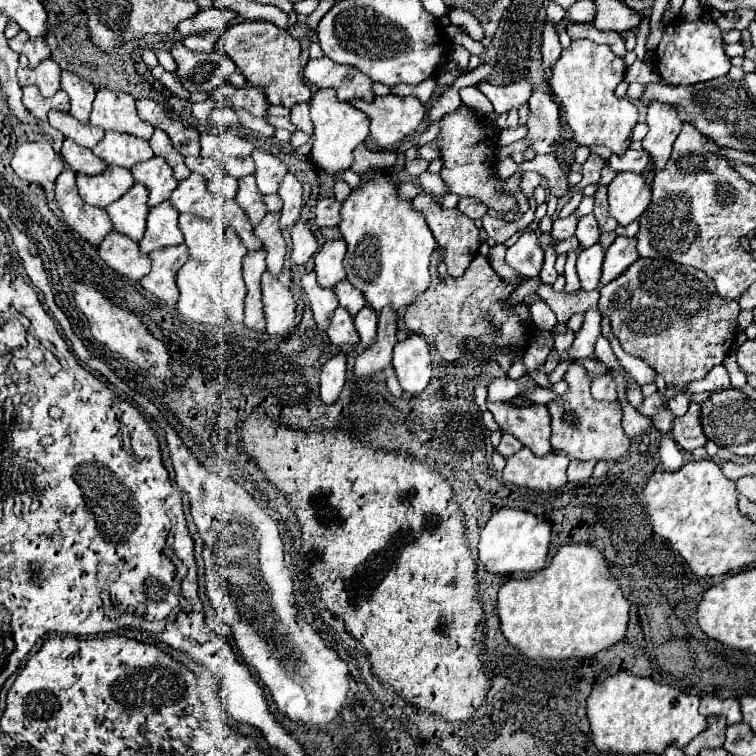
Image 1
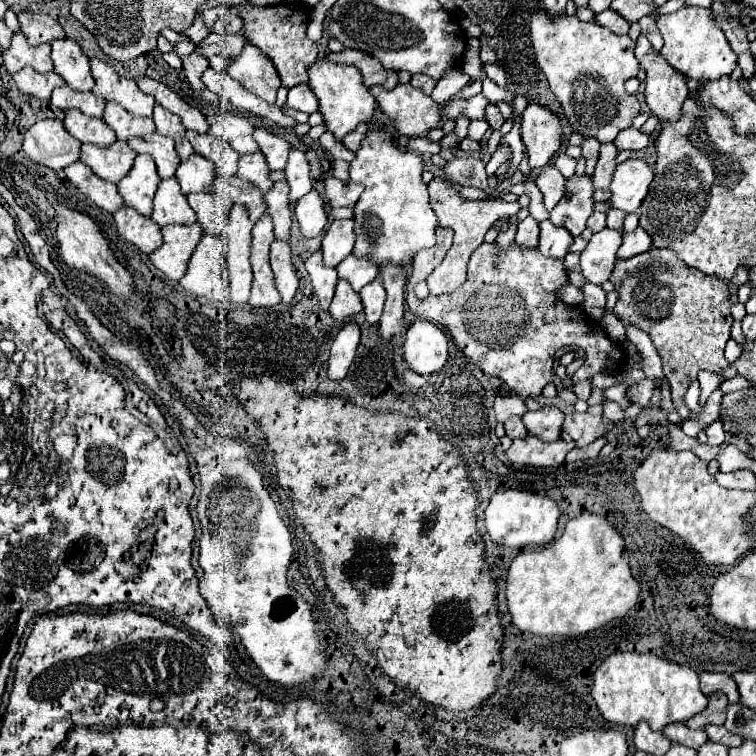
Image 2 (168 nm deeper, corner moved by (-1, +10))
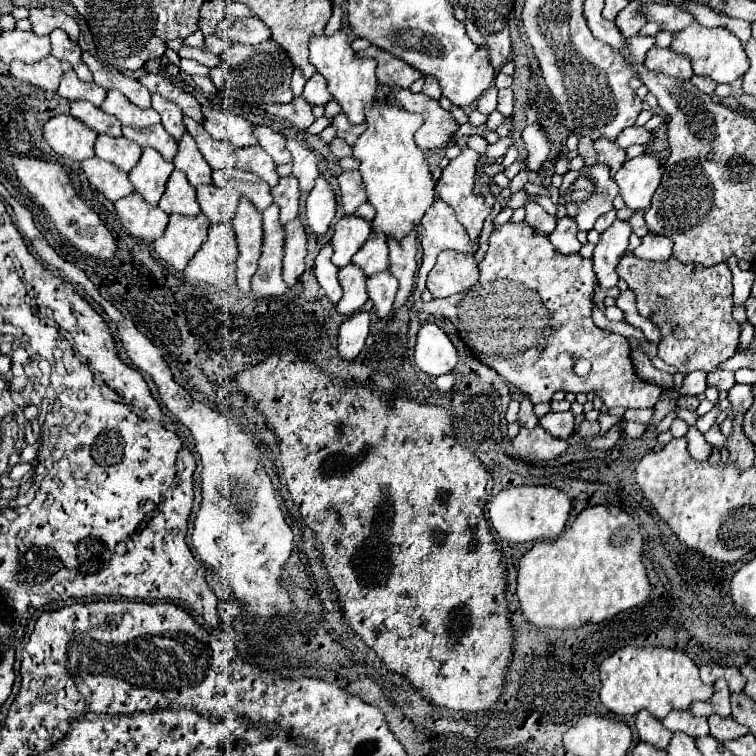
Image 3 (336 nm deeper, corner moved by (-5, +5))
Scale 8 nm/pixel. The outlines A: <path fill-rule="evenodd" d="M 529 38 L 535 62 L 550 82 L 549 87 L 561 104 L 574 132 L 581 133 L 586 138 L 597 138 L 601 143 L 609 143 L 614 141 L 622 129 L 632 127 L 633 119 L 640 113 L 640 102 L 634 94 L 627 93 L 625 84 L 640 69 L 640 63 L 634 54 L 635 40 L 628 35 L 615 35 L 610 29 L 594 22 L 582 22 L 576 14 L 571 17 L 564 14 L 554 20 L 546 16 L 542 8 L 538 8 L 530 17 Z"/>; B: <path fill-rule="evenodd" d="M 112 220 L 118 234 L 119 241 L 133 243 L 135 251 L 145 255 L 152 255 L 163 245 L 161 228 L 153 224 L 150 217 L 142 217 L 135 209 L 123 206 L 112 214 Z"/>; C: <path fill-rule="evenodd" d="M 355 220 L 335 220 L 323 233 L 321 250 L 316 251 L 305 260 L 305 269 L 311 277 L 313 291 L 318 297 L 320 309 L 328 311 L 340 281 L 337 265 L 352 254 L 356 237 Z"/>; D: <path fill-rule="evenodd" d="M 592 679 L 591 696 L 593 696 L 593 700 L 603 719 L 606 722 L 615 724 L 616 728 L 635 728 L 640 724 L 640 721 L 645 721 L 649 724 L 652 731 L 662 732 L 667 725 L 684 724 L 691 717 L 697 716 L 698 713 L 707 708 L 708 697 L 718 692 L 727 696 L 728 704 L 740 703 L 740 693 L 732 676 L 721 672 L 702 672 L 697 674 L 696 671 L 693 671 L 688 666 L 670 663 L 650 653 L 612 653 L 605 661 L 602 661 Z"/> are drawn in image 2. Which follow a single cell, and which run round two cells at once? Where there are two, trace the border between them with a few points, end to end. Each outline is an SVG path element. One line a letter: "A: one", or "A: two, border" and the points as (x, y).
A: one
B: one
C: two, border (321, 250), (321, 262), (325, 266), (335, 268)
D: two, border (698, 674), (700, 690), (707, 698)

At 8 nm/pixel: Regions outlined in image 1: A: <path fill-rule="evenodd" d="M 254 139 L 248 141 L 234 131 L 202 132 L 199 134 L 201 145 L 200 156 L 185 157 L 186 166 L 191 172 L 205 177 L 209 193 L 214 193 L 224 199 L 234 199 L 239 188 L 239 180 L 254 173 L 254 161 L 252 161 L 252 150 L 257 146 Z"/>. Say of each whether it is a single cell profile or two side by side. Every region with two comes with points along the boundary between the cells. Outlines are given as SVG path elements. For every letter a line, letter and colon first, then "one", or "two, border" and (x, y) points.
A: two, border (200, 156), (215, 158), (238, 180)

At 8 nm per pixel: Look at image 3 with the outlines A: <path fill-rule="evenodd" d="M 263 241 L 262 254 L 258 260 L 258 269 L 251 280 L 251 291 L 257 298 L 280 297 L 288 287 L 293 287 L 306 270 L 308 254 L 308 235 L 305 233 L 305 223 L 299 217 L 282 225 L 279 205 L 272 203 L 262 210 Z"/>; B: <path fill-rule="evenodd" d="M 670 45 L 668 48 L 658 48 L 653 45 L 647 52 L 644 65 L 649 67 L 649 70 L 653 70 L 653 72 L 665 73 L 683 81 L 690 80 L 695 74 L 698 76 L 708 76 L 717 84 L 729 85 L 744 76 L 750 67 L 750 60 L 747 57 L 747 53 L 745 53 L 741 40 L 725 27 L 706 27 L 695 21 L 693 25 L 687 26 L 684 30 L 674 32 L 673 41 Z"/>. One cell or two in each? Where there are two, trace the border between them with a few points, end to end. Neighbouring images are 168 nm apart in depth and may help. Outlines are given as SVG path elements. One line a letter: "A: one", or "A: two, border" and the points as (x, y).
A: two, border (284, 225), (285, 236), (281, 277), (287, 287)
B: two, border (670, 47), (677, 52), (684, 53), (688, 57), (694, 73)

